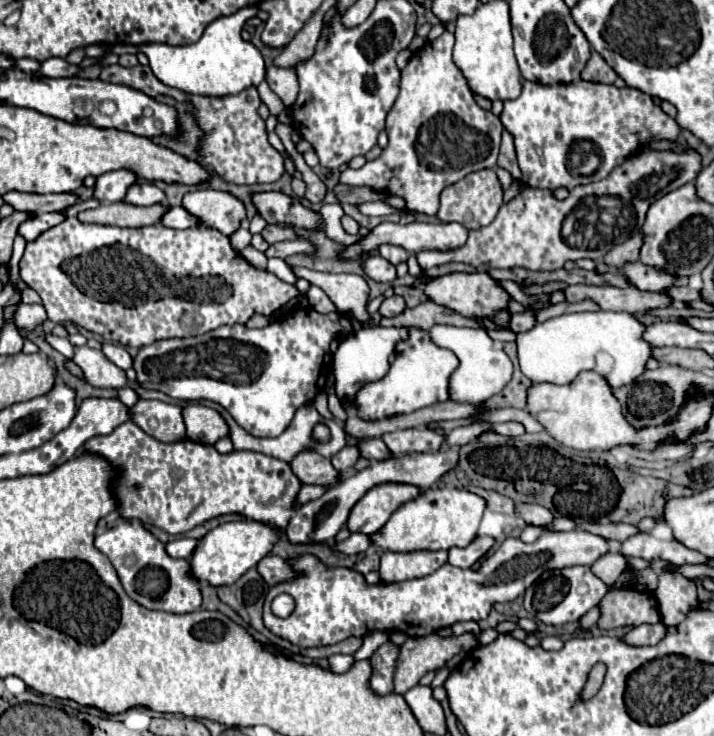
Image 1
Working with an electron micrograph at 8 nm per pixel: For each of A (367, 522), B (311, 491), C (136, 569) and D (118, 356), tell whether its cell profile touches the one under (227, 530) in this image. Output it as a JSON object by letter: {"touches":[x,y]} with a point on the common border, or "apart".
{"A":"apart","B":"apart","C":{"touches":[193,575]},"D":"apart"}

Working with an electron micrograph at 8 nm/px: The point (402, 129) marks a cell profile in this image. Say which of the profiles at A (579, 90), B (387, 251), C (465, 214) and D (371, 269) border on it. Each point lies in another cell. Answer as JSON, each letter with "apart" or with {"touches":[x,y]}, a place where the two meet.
{"A":{"touches":[501,122]},"B":"apart","C":{"touches":[456,182]},"D":"apart"}

